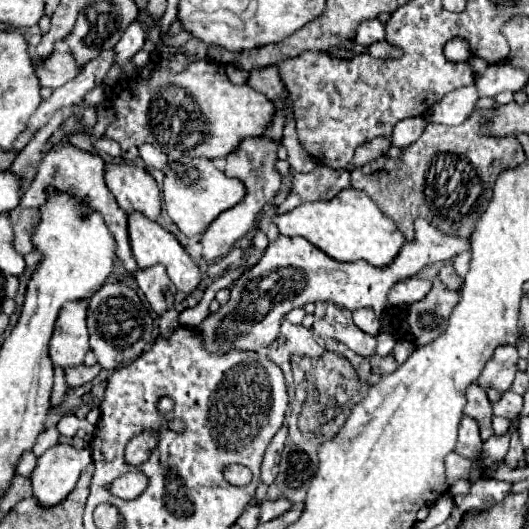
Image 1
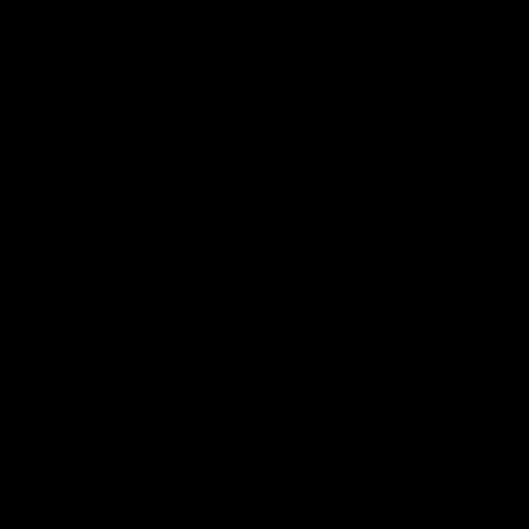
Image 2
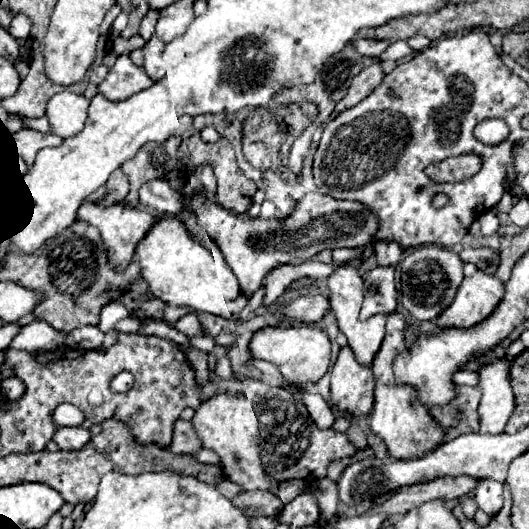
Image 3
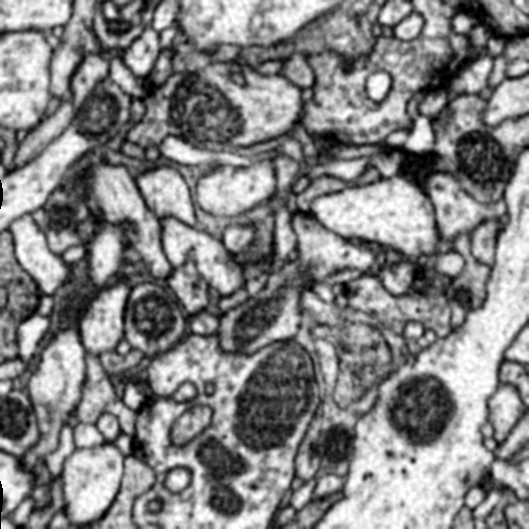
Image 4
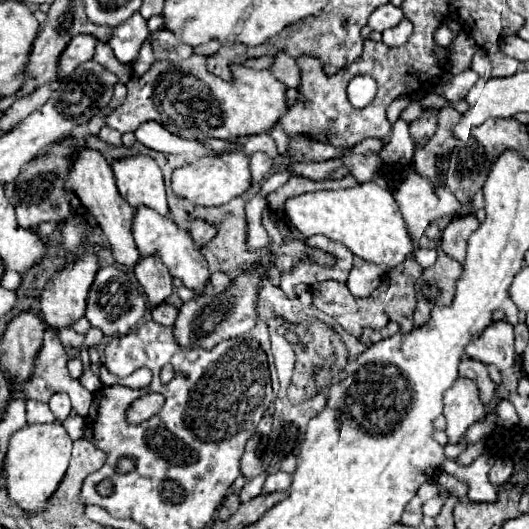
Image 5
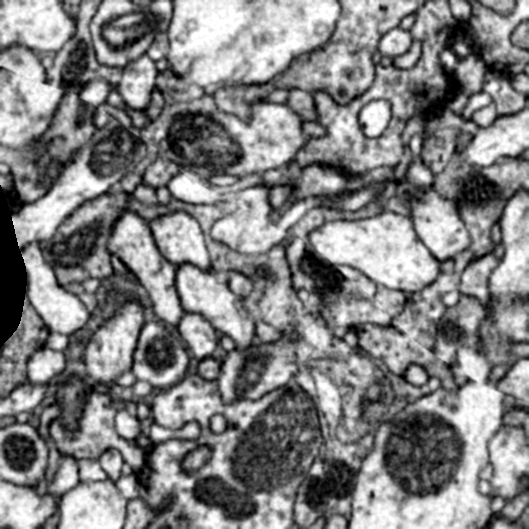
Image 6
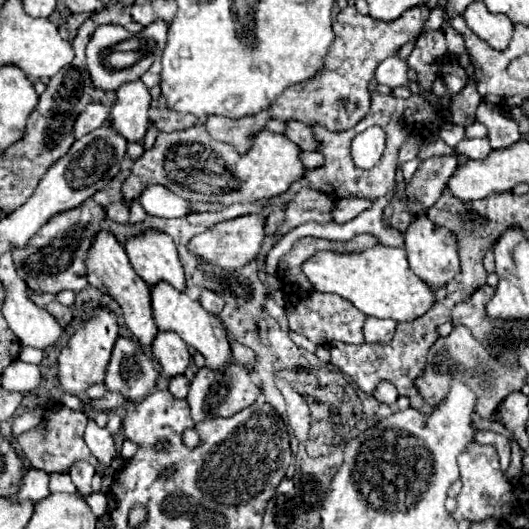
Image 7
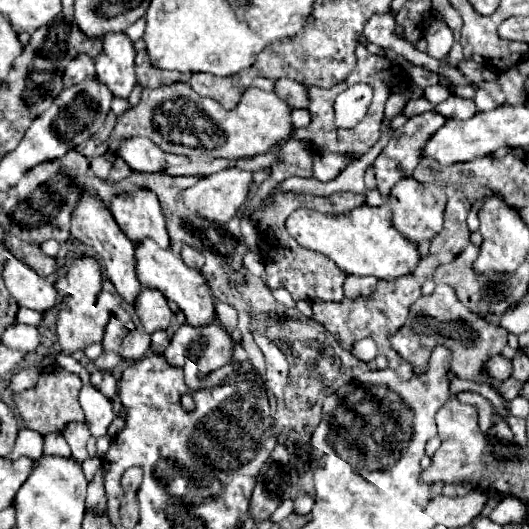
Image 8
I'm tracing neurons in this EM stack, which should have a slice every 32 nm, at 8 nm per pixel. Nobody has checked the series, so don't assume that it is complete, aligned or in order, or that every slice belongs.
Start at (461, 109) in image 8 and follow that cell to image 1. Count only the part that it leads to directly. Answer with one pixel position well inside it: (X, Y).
(498, 78)

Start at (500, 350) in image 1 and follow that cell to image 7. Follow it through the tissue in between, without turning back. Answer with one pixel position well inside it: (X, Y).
(514, 413)

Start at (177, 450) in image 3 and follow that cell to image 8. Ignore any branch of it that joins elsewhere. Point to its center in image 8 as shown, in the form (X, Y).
(292, 93)

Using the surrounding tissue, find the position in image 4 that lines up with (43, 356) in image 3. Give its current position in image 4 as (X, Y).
(457, 66)

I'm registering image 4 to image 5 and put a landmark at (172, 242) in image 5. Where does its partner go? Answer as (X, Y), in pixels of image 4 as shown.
(205, 254)

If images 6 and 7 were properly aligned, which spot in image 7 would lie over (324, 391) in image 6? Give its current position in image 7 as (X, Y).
(295, 407)

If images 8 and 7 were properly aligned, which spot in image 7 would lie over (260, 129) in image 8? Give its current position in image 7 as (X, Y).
(276, 174)

